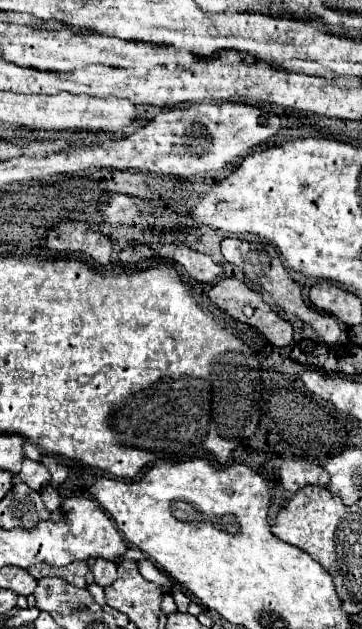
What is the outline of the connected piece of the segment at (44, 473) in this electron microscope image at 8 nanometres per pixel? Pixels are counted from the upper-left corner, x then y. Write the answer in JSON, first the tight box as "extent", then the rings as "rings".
{"extent":[19,459,51,491],"rings":[[[25,459],[25,461],[23,461],[23,469],[19,471],[19,479],[21,479],[23,483],[27,483],[27,485],[29,485],[31,489],[35,489],[35,491],[43,491],[45,485],[51,481],[49,471],[47,471],[41,463],[31,461],[31,459]]]}

